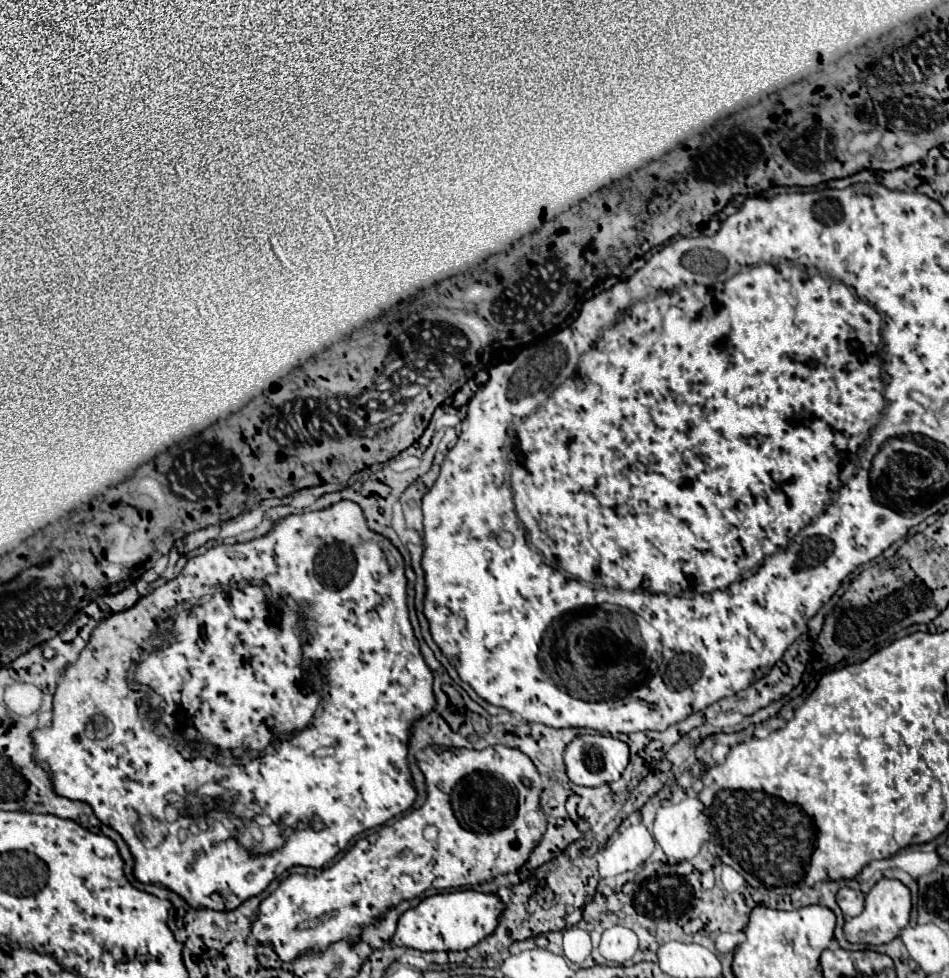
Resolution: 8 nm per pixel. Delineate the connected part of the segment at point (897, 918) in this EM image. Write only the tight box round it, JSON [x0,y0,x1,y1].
[845,878,911,944]

